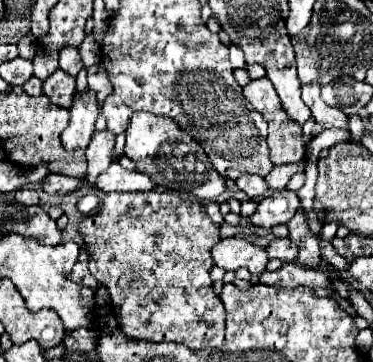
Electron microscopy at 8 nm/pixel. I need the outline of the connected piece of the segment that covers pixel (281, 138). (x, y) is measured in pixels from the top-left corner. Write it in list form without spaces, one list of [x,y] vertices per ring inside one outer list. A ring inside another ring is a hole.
[[[258,79],[258,81],[250,81],[244,89],[242,89],[244,97],[250,101],[250,105],[266,119],[268,123],[268,153],[274,165],[286,165],[286,163],[300,163],[306,159],[306,147],[310,143],[310,139],[306,139],[304,143],[304,133],[302,133],[302,125],[292,123],[292,119],[288,119],[286,111],[282,109],[282,103],[276,95],[276,89],[272,87],[270,79]]]

